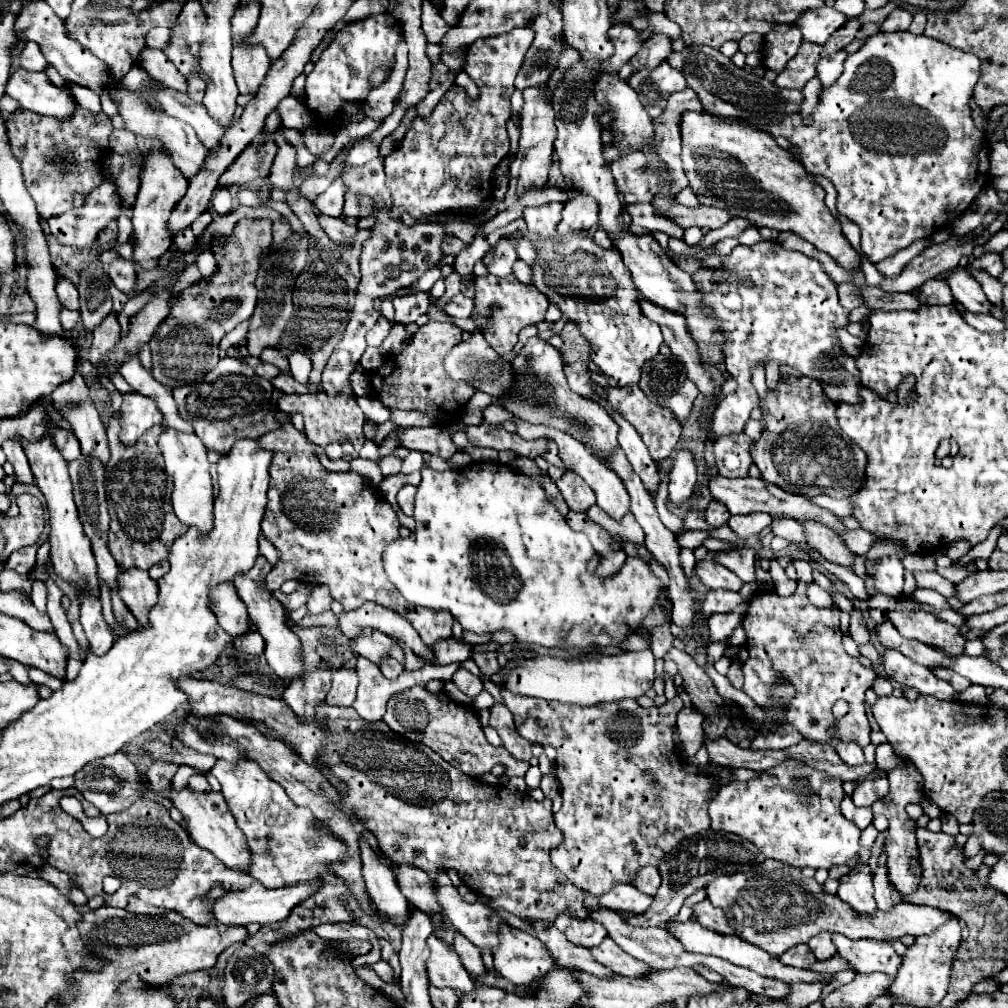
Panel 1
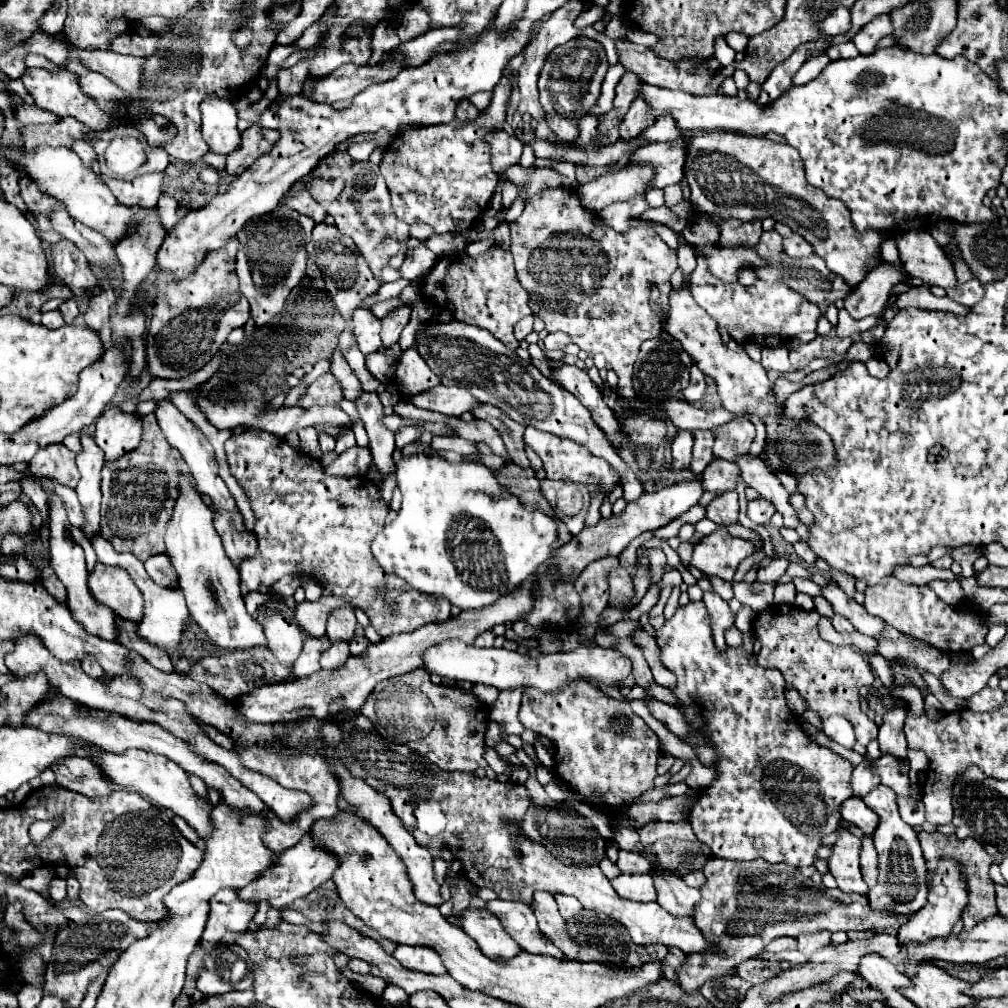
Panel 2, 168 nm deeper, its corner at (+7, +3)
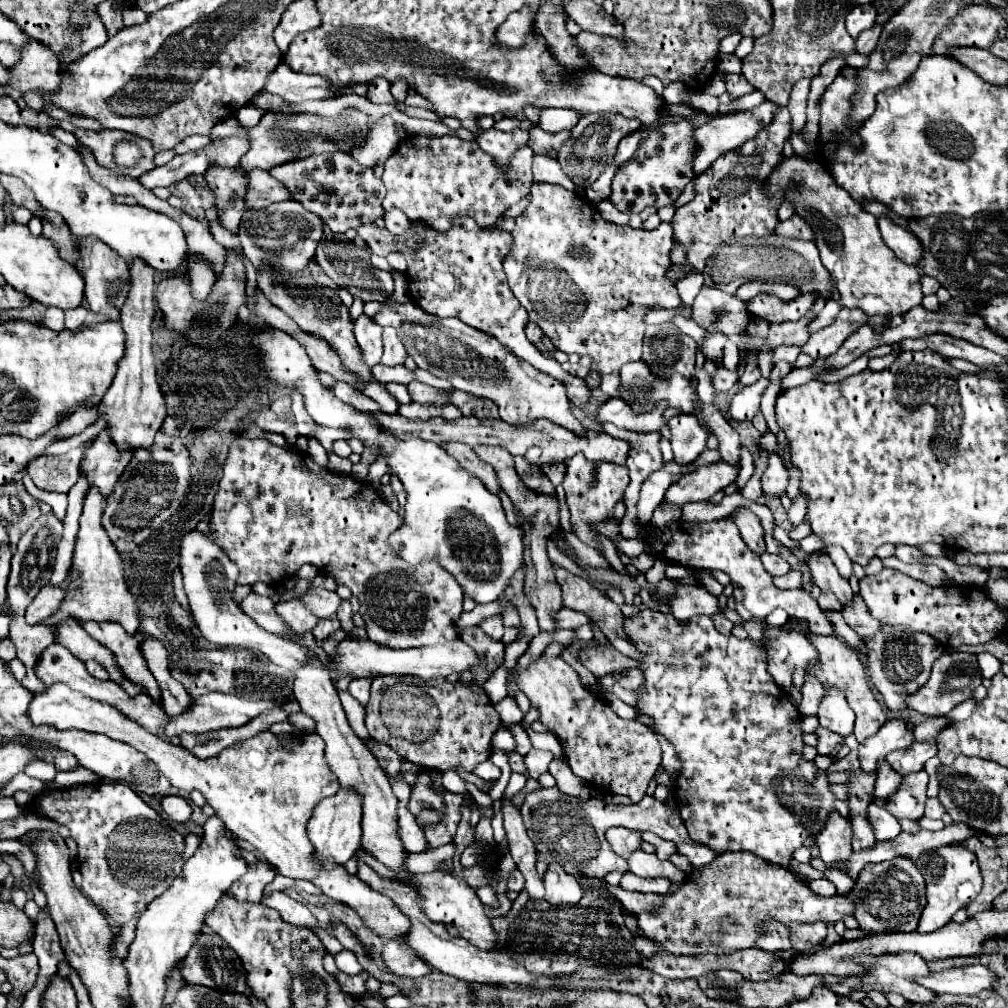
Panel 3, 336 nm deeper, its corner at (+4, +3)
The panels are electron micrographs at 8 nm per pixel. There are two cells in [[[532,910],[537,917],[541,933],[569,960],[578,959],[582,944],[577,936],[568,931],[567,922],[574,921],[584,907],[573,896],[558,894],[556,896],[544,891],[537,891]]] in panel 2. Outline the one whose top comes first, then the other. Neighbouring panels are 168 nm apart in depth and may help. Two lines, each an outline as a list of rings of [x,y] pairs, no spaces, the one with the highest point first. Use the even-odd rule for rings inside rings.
[[[537,891],[534,896],[532,910],[537,917],[541,933],[569,960],[578,959],[582,944],[577,936],[568,931],[567,921],[561,917],[555,896],[544,891]]]
[[[558,894],[555,896],[555,900],[557,901],[561,917],[567,922],[574,921],[574,919],[577,918],[577,915],[581,914],[584,909],[581,902],[573,896]]]

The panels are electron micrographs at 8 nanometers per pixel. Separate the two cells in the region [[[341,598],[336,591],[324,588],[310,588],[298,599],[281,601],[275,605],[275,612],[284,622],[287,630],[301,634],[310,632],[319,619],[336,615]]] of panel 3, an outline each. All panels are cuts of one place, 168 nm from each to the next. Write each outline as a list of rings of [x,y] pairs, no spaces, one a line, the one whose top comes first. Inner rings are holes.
[[[310,588],[304,594],[300,594],[298,599],[304,603],[305,609],[312,612],[319,619],[330,618],[336,615],[340,606],[341,598],[336,591],[324,588]]]
[[[297,599],[278,602],[275,605],[275,612],[280,616],[287,630],[292,630],[299,636],[313,630],[319,622],[319,618],[306,610],[304,603]]]

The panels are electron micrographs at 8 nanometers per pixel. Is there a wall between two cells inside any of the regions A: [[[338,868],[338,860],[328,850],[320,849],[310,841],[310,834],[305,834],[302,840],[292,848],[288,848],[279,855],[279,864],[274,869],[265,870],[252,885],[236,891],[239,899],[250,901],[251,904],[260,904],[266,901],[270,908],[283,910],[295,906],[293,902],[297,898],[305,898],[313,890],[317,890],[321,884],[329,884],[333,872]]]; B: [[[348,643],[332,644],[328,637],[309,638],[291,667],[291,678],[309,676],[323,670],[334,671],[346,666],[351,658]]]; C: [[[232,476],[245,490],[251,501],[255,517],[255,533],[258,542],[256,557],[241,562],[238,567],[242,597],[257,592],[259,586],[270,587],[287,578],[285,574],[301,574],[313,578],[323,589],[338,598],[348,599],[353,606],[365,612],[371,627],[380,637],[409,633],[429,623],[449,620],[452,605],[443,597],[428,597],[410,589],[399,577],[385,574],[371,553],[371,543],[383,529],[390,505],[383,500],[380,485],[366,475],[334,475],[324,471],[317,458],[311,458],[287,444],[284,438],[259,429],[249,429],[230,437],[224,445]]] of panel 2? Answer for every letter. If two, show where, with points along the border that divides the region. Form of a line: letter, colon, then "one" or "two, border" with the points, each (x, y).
A: one
B: two, border (331, 642), (330, 646), (319, 658), (319, 665), (322, 668)
C: one

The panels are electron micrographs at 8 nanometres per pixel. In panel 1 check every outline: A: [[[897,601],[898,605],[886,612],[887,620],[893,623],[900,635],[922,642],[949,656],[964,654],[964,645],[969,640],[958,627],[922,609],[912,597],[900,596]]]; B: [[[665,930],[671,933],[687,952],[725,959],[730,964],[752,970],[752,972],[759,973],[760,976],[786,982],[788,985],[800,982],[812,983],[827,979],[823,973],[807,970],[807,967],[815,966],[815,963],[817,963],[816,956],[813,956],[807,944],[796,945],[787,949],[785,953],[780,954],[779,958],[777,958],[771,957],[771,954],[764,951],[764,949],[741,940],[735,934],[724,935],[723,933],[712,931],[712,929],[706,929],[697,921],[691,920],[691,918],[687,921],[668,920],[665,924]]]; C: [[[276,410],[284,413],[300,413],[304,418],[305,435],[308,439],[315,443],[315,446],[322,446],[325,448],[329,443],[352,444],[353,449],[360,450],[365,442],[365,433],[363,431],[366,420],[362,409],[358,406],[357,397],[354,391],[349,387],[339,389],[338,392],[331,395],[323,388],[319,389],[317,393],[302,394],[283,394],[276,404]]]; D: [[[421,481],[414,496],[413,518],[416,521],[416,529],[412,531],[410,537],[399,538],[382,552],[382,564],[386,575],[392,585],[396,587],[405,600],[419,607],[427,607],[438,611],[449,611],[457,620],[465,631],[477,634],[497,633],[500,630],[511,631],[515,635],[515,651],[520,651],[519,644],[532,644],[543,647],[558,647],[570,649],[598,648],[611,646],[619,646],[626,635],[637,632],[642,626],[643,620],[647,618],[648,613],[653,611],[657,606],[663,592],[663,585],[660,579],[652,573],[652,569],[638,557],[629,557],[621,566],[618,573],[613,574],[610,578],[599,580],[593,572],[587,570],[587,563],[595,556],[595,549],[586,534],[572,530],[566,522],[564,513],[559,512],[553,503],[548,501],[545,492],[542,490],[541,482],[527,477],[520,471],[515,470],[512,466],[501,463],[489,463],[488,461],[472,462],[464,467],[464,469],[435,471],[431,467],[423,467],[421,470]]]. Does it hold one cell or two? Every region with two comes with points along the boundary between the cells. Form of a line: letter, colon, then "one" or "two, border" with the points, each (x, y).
A: one
B: two, border (779, 958), (783, 964), (806, 968)
C: one
D: one

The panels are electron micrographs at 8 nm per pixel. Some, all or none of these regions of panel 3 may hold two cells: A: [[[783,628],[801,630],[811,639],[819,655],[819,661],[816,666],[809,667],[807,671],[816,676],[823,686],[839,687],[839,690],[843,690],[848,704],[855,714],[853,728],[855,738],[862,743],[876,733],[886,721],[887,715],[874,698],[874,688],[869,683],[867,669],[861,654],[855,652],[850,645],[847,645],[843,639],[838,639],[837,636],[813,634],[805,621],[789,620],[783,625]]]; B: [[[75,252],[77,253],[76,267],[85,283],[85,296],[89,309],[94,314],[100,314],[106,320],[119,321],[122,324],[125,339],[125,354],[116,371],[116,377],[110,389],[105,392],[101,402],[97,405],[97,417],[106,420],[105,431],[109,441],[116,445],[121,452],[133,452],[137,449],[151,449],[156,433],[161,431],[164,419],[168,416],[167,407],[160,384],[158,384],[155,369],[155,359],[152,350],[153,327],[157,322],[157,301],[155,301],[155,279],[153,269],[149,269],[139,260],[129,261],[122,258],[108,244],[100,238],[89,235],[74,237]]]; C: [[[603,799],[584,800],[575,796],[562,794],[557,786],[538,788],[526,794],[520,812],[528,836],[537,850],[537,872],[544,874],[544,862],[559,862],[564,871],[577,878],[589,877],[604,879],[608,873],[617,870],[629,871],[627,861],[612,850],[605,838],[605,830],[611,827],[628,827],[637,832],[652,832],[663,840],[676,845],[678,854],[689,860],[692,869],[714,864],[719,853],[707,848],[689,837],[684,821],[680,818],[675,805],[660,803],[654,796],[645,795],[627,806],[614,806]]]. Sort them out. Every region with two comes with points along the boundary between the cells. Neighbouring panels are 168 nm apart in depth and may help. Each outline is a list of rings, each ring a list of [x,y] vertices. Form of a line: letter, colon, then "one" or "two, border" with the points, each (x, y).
A: one
B: two, border (131, 261), (130, 290), (120, 306), (119, 320)
C: one

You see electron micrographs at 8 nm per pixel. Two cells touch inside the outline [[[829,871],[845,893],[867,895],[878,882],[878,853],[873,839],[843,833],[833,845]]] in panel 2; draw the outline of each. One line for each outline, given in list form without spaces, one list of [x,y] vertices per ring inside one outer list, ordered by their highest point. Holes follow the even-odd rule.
[[[843,833],[833,845],[829,871],[842,892],[867,895],[870,890],[861,875],[861,845],[862,839],[851,833]]]
[[[865,835],[862,838],[860,869],[863,881],[866,882],[866,886],[873,889],[878,882],[878,853],[870,835]]]

